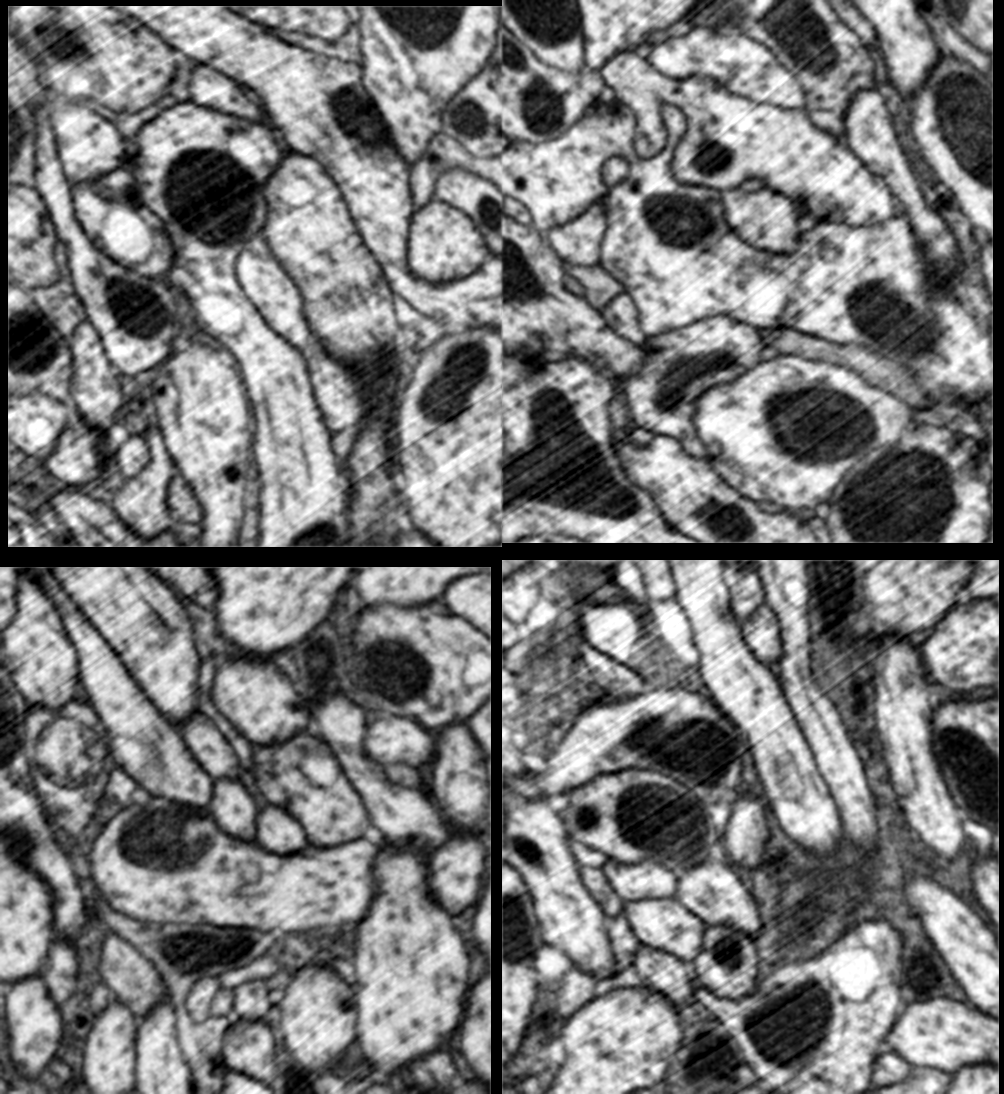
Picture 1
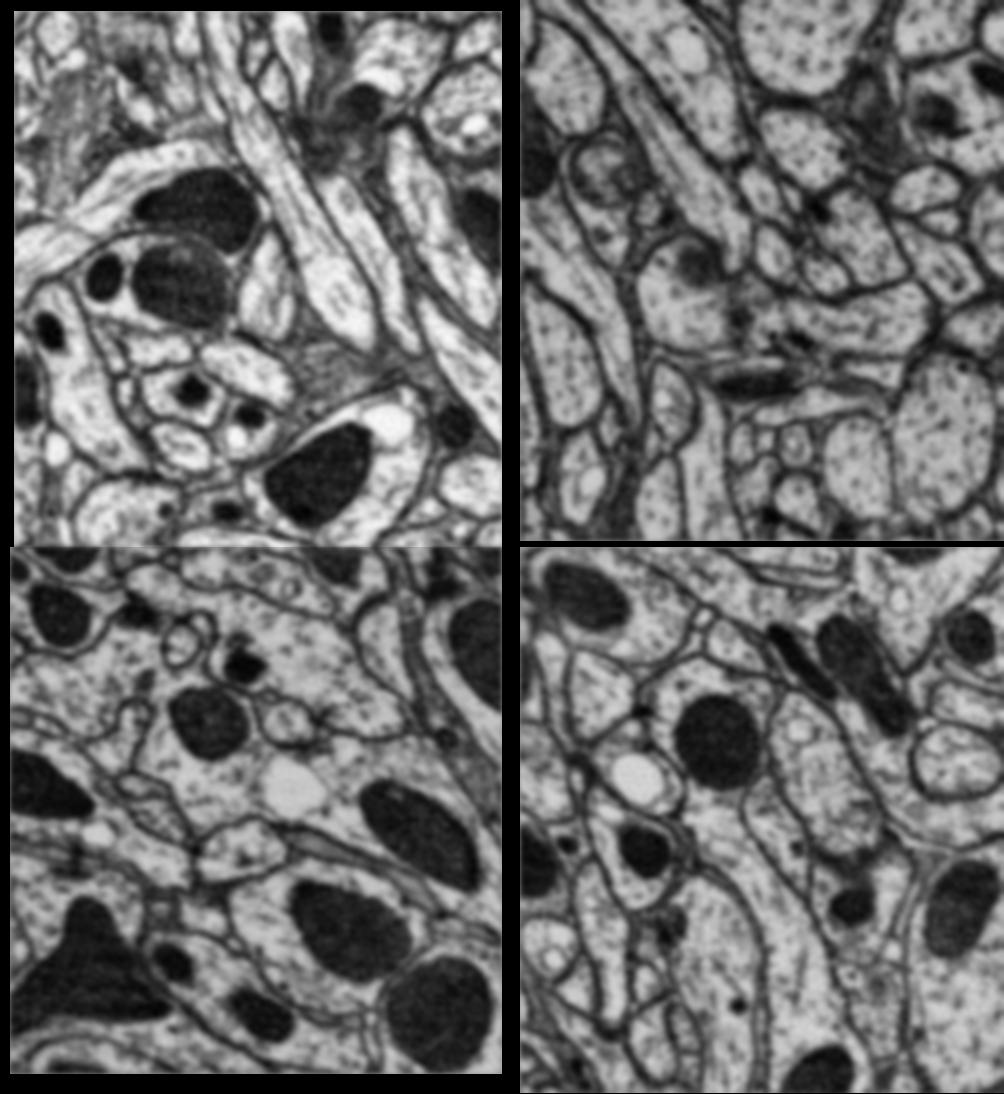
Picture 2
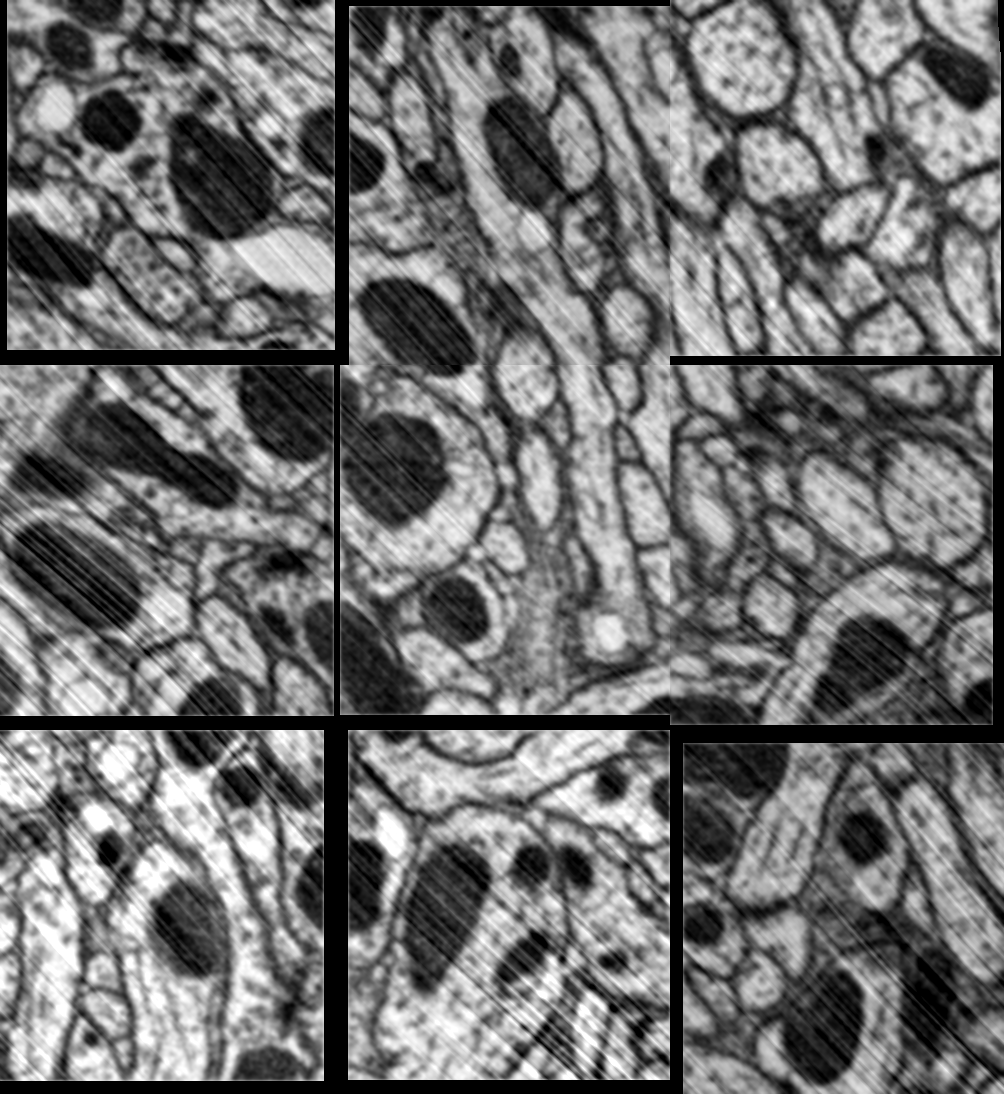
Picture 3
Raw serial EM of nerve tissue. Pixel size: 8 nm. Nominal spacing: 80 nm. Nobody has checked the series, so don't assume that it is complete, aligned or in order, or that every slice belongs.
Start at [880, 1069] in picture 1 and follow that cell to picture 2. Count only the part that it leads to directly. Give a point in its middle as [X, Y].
[427, 510]

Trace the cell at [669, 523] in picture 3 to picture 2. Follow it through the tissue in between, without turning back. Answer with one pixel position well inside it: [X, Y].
[657, 506]

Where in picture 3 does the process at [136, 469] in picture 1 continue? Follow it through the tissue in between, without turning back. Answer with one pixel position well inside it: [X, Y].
[102, 970]

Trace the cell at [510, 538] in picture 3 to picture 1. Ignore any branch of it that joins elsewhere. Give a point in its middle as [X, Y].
[519, 593]

